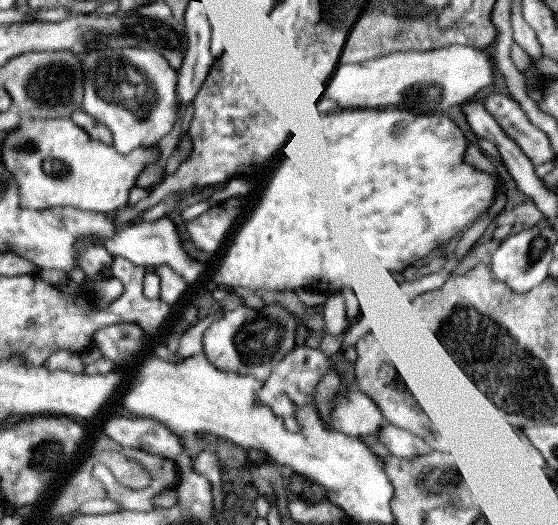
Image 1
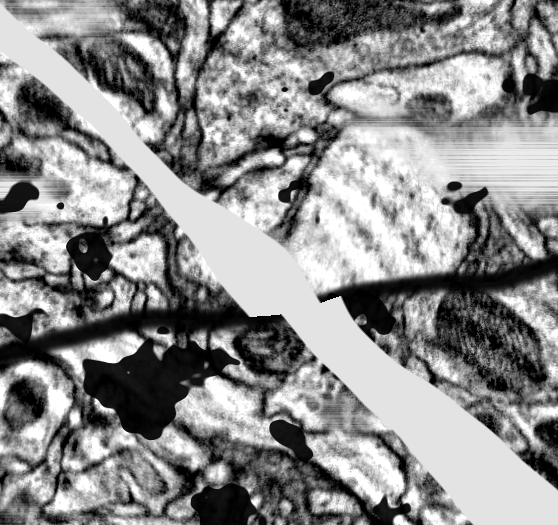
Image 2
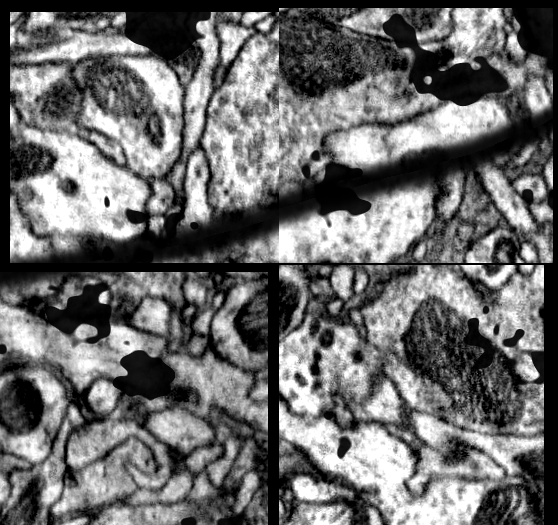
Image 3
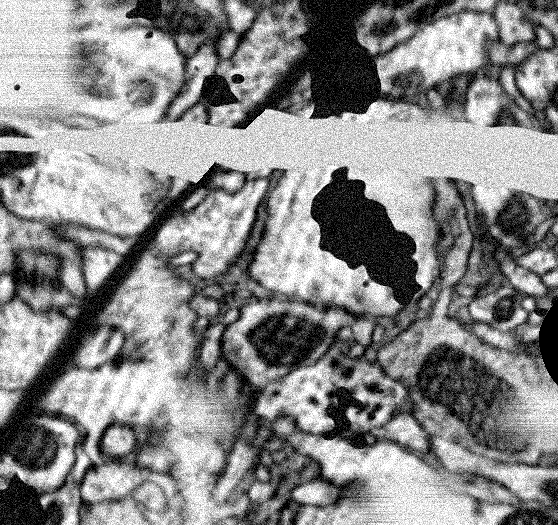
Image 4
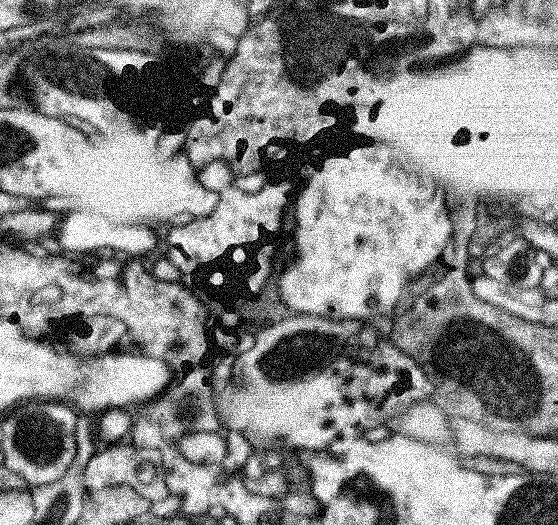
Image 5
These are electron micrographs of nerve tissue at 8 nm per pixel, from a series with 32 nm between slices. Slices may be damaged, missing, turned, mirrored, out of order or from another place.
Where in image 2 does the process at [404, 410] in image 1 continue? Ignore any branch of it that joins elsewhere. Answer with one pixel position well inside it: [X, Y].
[505, 331]

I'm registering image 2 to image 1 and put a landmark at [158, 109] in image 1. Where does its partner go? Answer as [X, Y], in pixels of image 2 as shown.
[162, 96]

